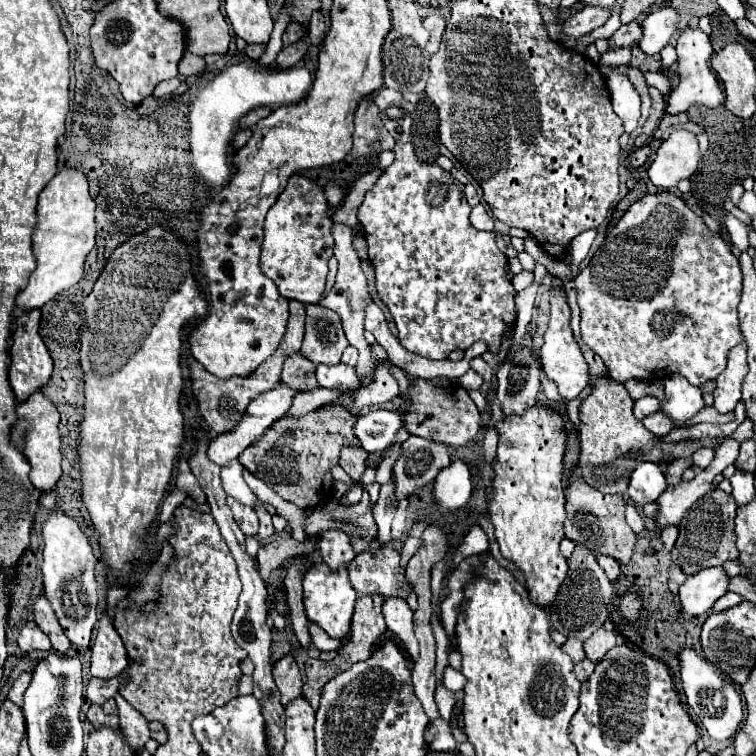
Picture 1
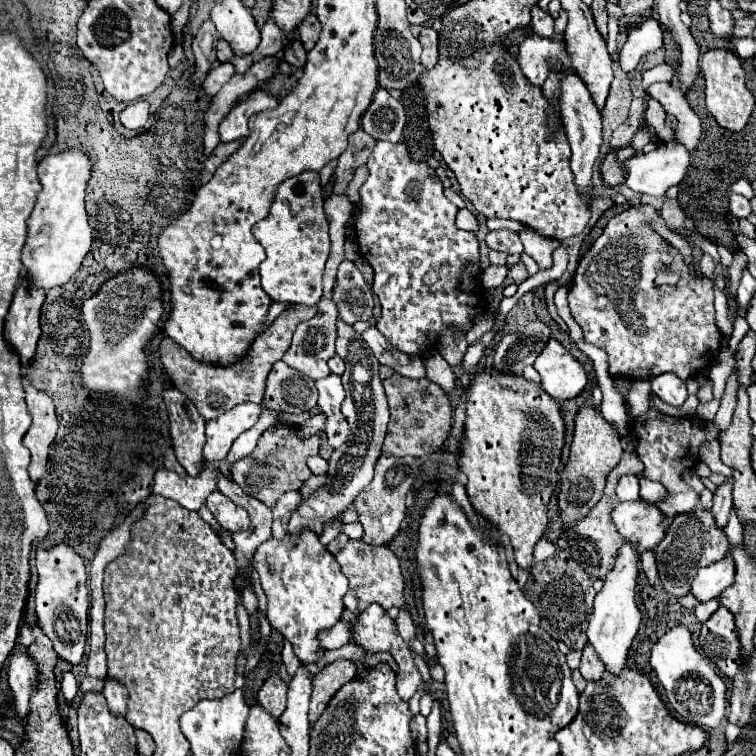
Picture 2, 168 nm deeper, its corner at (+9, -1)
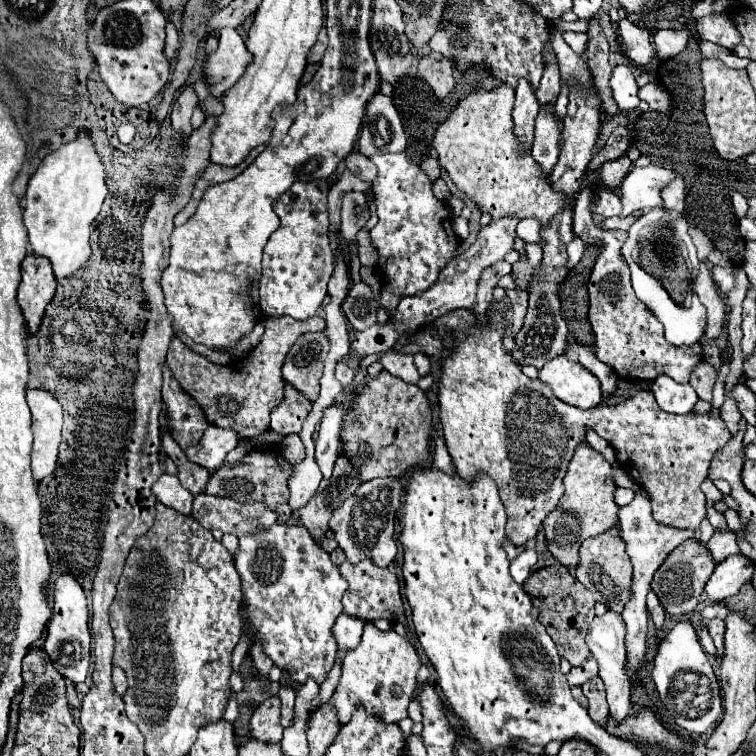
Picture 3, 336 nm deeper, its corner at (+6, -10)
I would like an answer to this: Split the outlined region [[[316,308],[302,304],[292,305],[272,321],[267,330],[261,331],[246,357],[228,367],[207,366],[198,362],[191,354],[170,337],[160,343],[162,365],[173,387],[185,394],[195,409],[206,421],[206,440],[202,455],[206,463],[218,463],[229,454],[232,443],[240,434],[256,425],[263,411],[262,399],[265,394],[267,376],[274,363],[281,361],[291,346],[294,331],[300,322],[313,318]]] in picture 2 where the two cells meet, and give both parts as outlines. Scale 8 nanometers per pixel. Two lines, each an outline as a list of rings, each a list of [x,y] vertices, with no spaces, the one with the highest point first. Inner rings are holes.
[[[292,305],[281,312],[267,330],[259,333],[246,357],[242,357],[234,365],[228,367],[207,366],[206,363],[198,362],[172,338],[164,337],[159,345],[162,365],[166,369],[173,387],[185,394],[190,402],[193,402],[195,409],[198,409],[198,413],[205,421],[213,420],[237,404],[243,404],[247,400],[261,401],[263,399],[267,376],[272,365],[281,361],[288,351],[298,324],[313,318],[315,313],[316,308],[311,306]]]
[[[247,400],[237,404],[221,416],[206,421],[206,440],[202,455],[206,463],[218,463],[229,454],[232,443],[240,434],[256,425],[263,411],[263,403]]]

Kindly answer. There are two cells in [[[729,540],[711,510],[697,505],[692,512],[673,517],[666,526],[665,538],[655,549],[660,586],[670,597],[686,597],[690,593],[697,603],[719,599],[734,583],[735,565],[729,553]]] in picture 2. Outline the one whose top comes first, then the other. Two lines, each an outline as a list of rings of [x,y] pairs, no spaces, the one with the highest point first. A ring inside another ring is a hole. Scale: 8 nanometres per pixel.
[[[697,505],[692,512],[676,515],[671,524],[666,526],[665,538],[655,549],[660,586],[669,593],[670,597],[686,597],[689,593],[690,582],[698,569],[722,560],[728,555],[729,549],[728,537],[711,510]]]
[[[726,555],[722,560],[698,569],[694,579],[690,582],[689,593],[691,597],[696,598],[697,603],[719,599],[724,590],[734,583],[734,577],[733,558]]]

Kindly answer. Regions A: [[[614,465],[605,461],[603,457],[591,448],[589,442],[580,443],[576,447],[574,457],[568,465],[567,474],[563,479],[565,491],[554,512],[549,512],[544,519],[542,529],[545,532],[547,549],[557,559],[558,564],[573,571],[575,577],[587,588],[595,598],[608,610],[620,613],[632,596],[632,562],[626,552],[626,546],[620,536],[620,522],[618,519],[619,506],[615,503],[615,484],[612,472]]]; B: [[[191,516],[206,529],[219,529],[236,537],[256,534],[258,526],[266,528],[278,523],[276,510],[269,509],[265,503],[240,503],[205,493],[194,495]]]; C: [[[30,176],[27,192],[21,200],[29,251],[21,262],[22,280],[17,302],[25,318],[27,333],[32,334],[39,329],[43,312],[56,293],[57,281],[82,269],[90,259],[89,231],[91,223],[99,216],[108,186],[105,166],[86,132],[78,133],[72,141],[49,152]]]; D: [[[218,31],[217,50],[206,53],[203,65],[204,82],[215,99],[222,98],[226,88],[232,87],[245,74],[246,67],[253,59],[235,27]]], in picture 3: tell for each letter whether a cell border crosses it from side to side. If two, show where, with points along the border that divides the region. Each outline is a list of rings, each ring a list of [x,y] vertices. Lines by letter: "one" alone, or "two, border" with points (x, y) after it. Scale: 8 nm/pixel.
A: two, border (619, 530), (614, 527), (587, 538), (578, 548), (579, 560), (573, 571)
B: one
C: two, border (29, 251), (31, 250), (49, 261), (53, 275), (57, 280)
D: one

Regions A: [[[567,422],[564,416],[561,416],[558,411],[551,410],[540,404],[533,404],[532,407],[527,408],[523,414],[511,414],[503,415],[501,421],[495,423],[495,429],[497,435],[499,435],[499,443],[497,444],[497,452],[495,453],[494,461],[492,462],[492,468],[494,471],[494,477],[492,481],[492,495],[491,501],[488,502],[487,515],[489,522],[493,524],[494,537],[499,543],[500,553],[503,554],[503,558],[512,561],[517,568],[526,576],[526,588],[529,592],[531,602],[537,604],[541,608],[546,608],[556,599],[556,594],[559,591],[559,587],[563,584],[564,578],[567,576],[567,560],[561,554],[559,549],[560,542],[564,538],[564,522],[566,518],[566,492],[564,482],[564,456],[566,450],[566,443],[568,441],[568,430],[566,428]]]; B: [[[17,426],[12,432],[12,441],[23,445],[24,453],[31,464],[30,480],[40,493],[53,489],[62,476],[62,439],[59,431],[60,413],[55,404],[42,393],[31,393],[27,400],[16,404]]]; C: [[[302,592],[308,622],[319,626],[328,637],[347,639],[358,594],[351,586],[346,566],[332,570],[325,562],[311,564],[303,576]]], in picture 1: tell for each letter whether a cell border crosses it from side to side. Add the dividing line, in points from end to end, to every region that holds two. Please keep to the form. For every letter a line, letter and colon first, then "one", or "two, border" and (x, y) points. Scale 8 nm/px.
A: one
B: one
C: one

